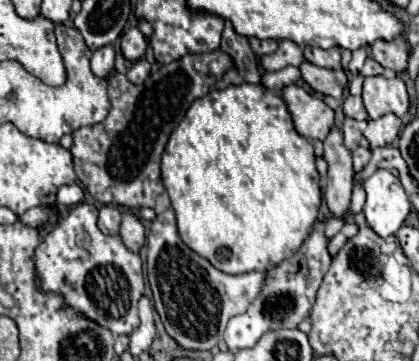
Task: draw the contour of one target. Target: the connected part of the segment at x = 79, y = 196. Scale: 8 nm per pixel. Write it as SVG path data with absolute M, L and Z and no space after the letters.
M69 184L59 188L57 192L57 208L59 206L71 206L71 204L79 204L83 200L83 190L77 184Z

